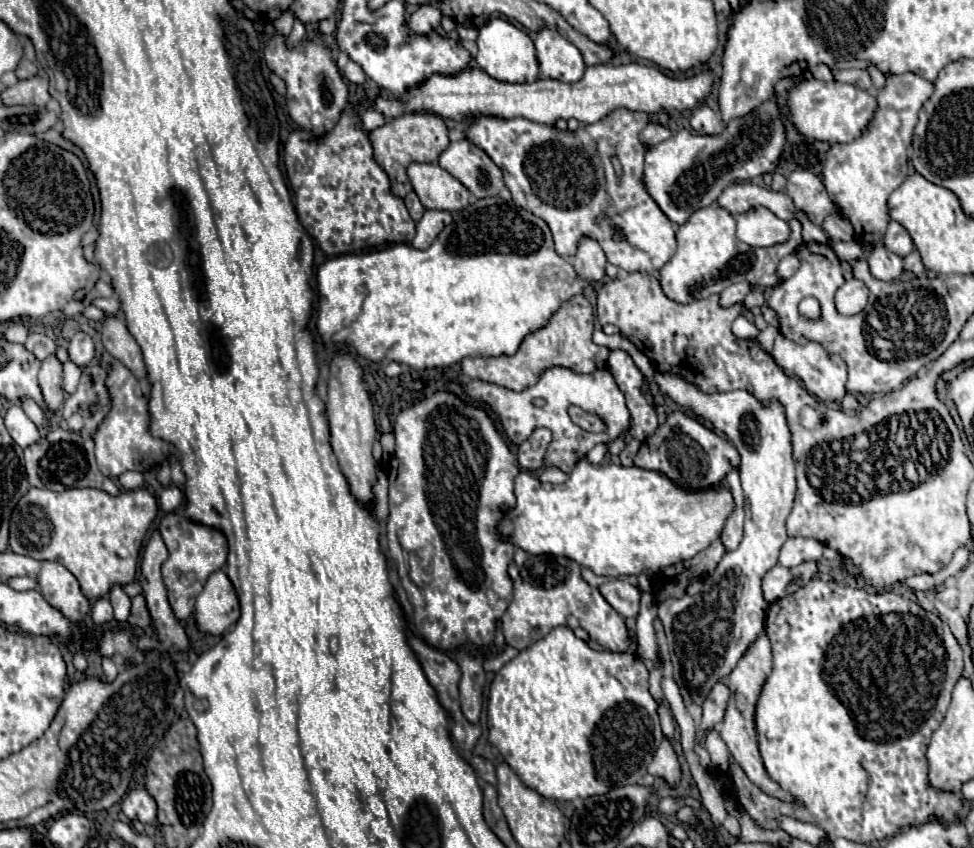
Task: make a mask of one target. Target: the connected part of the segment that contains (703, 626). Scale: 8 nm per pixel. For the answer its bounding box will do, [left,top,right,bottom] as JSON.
[656,373,796,705]

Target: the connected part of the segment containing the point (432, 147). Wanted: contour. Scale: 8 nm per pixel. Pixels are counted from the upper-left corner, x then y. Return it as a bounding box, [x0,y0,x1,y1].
[370,113,450,197]

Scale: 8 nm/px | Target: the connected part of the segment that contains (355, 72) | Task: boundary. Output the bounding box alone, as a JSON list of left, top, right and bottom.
[344,61,366,83]

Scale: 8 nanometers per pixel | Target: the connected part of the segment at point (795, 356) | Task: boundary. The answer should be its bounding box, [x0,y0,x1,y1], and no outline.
[772,333,846,401]

